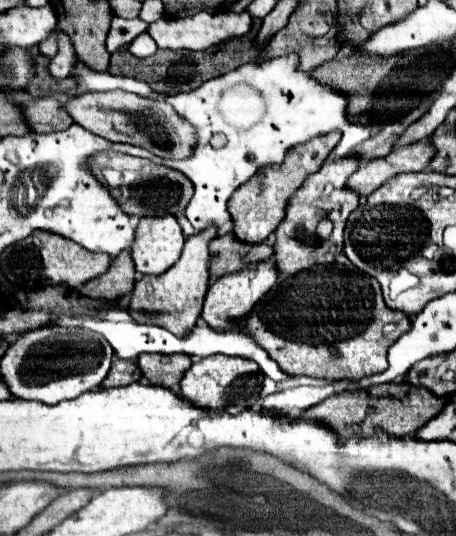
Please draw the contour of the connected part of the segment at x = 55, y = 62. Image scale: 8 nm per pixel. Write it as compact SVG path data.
M57 32L55 38L57 38L59 52L57 52L57 56L51 60L49 72L51 72L51 76L55 76L55 78L65 78L65 76L69 76L71 70L77 66L77 56L73 54L73 42L69 40L69 36L67 36L65 32Z

